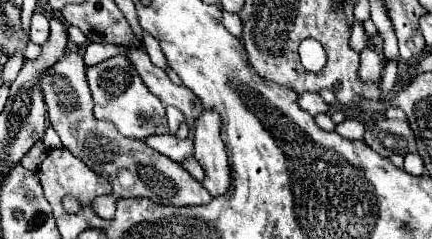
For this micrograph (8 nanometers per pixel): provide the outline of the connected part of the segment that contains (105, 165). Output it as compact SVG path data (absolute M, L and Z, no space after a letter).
M68 53L68 55L60 57L60 61L56 65L52 65L48 71L44 71L44 77L40 79L40 91L44 93L44 103L46 103L50 127L58 133L62 145L72 155L82 159L92 171L96 171L98 175L108 179L112 189L114 189L114 197L146 197L154 203L176 205L176 207L206 205L212 201L212 197L204 189L204 185L200 181L196 181L180 163L174 163L172 159L156 153L154 149L148 149L148 145L144 145L144 141L140 141L140 139L124 137L120 131L116 131L116 127L110 121L94 119L94 115L92 115L94 101L92 101L92 93L88 89L86 65L84 65L84 59L80 53Z

